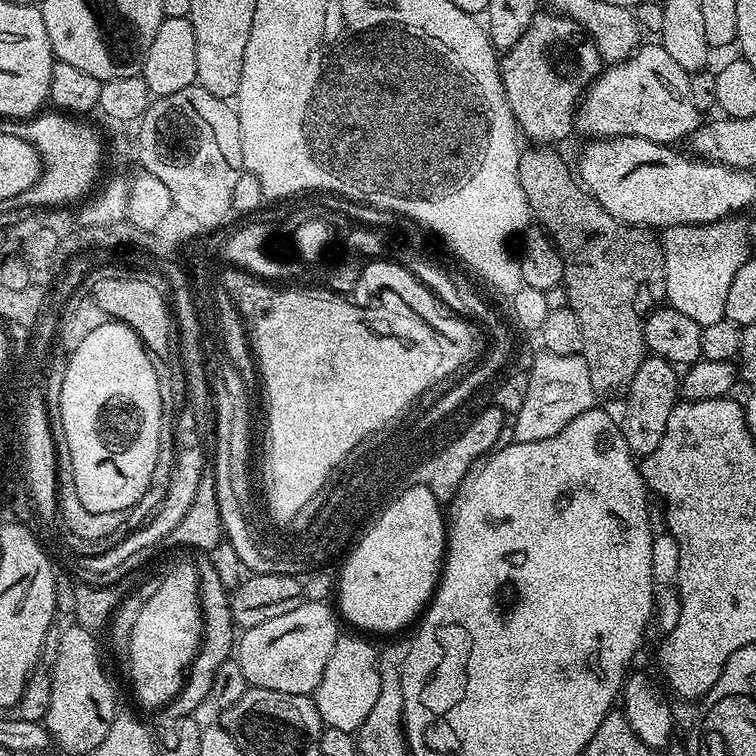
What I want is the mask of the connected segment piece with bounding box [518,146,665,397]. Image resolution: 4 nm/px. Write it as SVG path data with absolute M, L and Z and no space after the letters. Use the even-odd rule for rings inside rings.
M528 146L521 151L518 158L518 182L522 186L522 194L526 194L526 202L531 219L535 221L539 227L547 232L548 237L552 240L552 245L558 250L558 254L564 263L564 282L563 286L568 292L568 307L572 313L578 318L578 326L582 326L582 342L584 343L584 351L582 353L586 366L590 370L590 382L594 386L594 390L601 397L616 396L628 391L630 382L634 382L634 374L638 374L638 366L643 362L646 355L644 347L644 318L646 313L657 307L665 299L664 295L664 250L661 241L658 239L655 231L647 228L639 227L635 224L623 224L621 220L615 218L604 209L594 197L584 191L579 179L568 169L568 164L555 151L552 146Z

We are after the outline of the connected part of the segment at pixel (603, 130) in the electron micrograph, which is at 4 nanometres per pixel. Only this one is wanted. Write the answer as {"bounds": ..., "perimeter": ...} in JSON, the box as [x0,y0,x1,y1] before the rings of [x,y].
{"bounds":[574,42,702,145],"perimeter":[[[659,42],[645,43],[636,49],[628,60],[605,67],[600,75],[588,85],[577,109],[574,128],[584,138],[611,138],[614,136],[637,136],[656,140],[659,144],[675,145],[675,140],[687,141],[700,127],[702,114],[690,98],[691,75],[666,54]]]}

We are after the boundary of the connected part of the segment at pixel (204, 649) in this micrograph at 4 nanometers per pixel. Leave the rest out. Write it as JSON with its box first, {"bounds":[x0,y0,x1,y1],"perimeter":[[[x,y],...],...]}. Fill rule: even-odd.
{"bounds":[159,555,238,726],"perimeter":[[[201,555],[195,561],[198,570],[198,602],[202,610],[202,622],[204,633],[200,636],[200,649],[196,651],[196,657],[192,660],[192,666],[186,673],[184,685],[180,687],[180,693],[163,708],[159,709],[161,725],[167,726],[178,722],[178,718],[186,718],[193,715],[203,700],[207,701],[212,694],[214,686],[214,673],[233,655],[238,643],[238,629],[234,618],[230,614],[230,592],[229,589],[218,582],[218,570],[214,570],[214,562],[211,555]]]}

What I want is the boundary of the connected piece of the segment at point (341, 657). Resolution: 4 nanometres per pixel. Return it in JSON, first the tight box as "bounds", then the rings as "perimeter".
{"bounds":[314,634,380,734],"perimeter":[[[341,634],[336,637],[334,650],[330,650],[330,662],[326,662],[322,682],[318,682],[314,693],[316,709],[325,725],[349,734],[358,732],[378,699],[380,660],[377,645],[368,641],[371,639],[360,634],[352,635],[356,636]]]}

